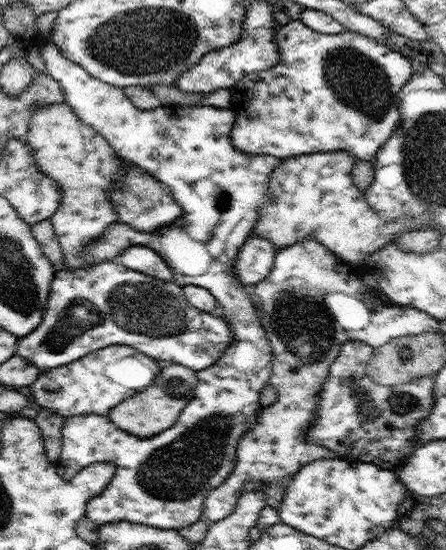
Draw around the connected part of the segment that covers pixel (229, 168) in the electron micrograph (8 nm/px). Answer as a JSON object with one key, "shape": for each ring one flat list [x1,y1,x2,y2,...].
{"shape":[[46,41,44,46,39,47,39,53,41,53,41,58,43,58,46,66,47,73,55,79,61,85,61,90,64,94,64,102,69,106,70,110,73,111,83,122,86,122,89,126,92,126,107,142,111,145,111,148,123,157,123,160,127,160,133,165,137,165,139,169,147,171,147,173,153,175,157,181,161,182,172,197,177,201,177,204,183,209,184,215,180,216,178,220,173,221,171,224,156,230,156,232,141,232,129,226,125,223,114,222,106,228,103,238,97,242,92,242,90,246,86,248,84,252,84,259,88,264,97,264,101,261,116,261,119,254,126,248,133,245,145,245,149,248,155,250,159,253,159,256,171,267,173,271,172,281,176,282,179,286,184,287,185,285,193,284,207,289,217,301,217,313,223,316,223,320,227,321,234,332,234,341,229,345,229,348,221,355,221,358,215,364,211,365,209,368,198,371,197,373,197,384,194,392,194,398,189,404,185,405,185,408,181,411,177,422,171,428,163,430,162,433,156,434,155,436,149,438,141,438,135,436,134,434,129,434,125,429,119,428,107,415,98,414,78,414,75,416,66,417,62,426,62,436,63,443,61,453,56,462,56,473,59,474,61,478,66,480,71,480,82,468,86,466,93,465,94,462,108,462,115,465,116,471,111,479,111,482,105,487,105,490,98,494,97,496,90,498,87,501,86,515,97,527,103,524,114,521,128,521,133,523,139,523,146,526,153,527,163,527,164,529,174,529,178,531,183,529,193,523,201,521,203,518,203,503,207,493,218,486,223,484,223,481,231,474,236,461,236,450,238,447,239,438,243,437,242,434,247,429,252,429,255,426,256,418,258,417,259,410,263,408,259,402,259,393,265,386,269,383,269,377,272,371,272,346,270,340,268,339,267,333,264,327,261,326,260,317,257,316,257,308,255,299,250,291,250,287,242,284,236,278,236,270,234,269,236,258,239,249,245,244,245,241,251,234,257,219,259,218,259,209,268,205,272,201,272,196,270,196,270,190,268,190,268,182,271,180,271,174,273,170,281,164,281,157,275,157,271,155,250,155,249,153,244,153,239,149,233,147,230,140,230,131,233,125,235,116,230,112,229,109,221,109,213,106,162,106,152,110,141,110,131,103,131,100,127,97,126,90,107,84,106,82,101,82,99,79,94,78,91,74,87,73,79,64,71,62,69,58,63,56,63,52,55,46,55,44]]}

